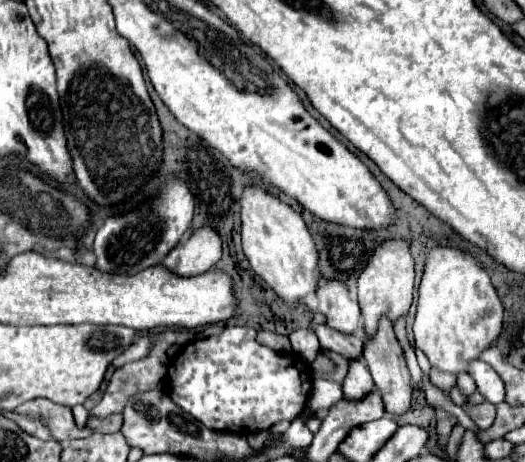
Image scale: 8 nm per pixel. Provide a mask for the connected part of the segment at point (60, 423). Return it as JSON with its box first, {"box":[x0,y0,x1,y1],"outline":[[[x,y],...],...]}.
{"box":[16,398,92,440],"outline":[[[36,398],[30,402],[24,402],[16,408],[16,414],[38,418],[52,434],[54,440],[74,440],[74,438],[86,438],[92,430],[90,428],[76,428],[72,410],[68,406],[58,406],[46,398]]]}

